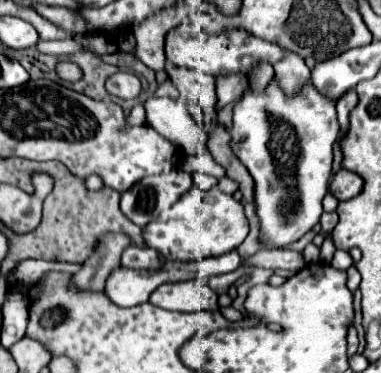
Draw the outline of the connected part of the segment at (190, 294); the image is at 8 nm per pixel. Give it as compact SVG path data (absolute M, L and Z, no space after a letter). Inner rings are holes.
M188 280L162 284L150 294L150 302L164 310L176 312L200 312L200 310L216 310L218 296L210 290L204 280Z

